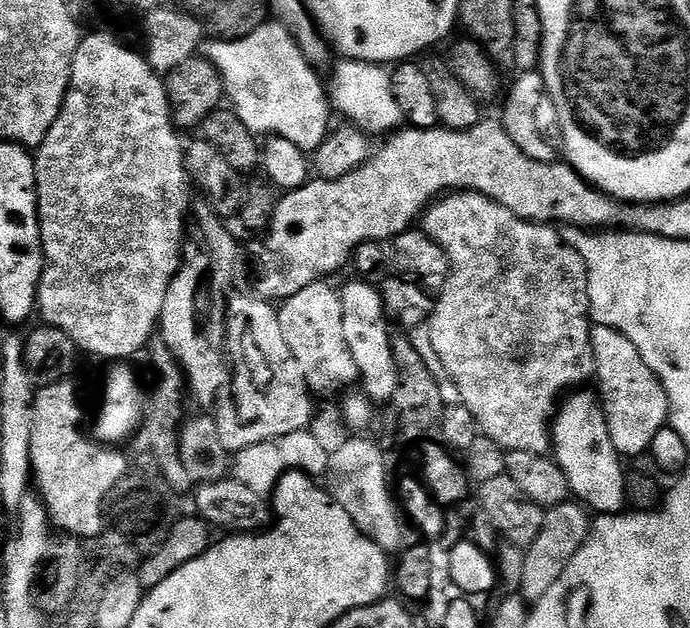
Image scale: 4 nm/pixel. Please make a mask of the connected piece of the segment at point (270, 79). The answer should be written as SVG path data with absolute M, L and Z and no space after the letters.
M268 20L254 32L240 40L227 41L218 46L203 47L205 59L211 61L214 67L219 70L224 80L224 90L231 109L236 116L242 119L246 128L260 138L269 136L280 136L288 142L294 142L304 152L315 153L320 148L327 135L329 135L330 114L332 108L327 97L323 79L318 78L319 73L315 68L306 62L305 56L298 49L297 43L290 38L280 23Z

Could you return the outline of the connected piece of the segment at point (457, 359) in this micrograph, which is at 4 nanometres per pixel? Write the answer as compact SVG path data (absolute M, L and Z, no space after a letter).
M454 192L445 194L428 205L422 216L422 231L431 240L438 242L448 256L449 274L444 288L435 297L432 317L427 328L430 330L430 343L438 353L438 359L450 378L450 382L458 390L460 404L468 408L476 420L476 426L483 435L488 436L505 453L526 450L526 454L548 456L552 447L550 425L558 408L558 401L565 394L579 389L593 379L596 374L594 350L592 349L592 329L594 327L588 315L588 275L586 266L580 261L580 256L566 241L560 237L559 231L551 224L533 224L530 220L518 218L506 206L494 202L477 192Z

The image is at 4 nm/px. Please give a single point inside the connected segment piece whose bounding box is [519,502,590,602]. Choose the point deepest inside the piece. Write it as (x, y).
(565, 527)

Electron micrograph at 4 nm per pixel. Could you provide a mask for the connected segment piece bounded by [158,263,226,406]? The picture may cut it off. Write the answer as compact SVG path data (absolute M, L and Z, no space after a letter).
M185 263L172 277L166 290L166 298L162 301L158 336L166 342L166 346L179 362L184 372L187 391L189 393L192 391L192 396L198 403L212 406L215 405L218 393L224 386L226 369L219 351L210 343L209 337L200 336L200 328L202 332L200 272L194 265Z

